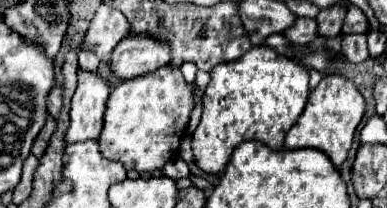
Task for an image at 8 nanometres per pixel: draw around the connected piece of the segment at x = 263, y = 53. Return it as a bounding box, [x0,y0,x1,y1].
[193,45,309,175]

